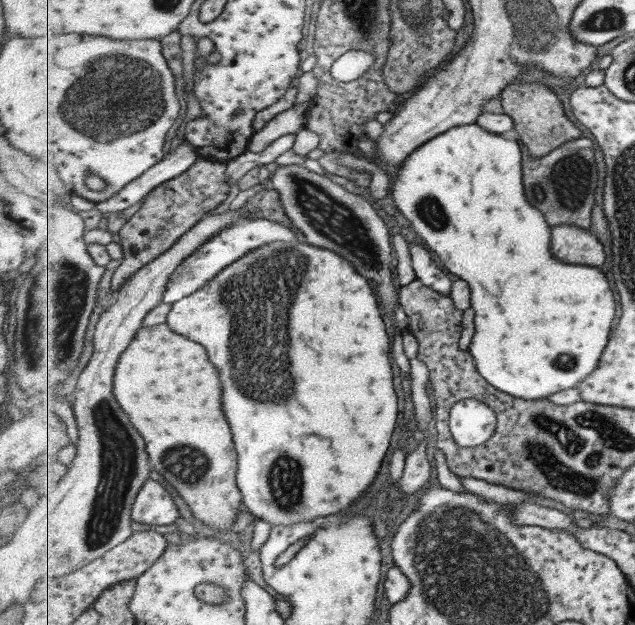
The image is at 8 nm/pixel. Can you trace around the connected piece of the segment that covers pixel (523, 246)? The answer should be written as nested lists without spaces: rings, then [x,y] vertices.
[[[478,123],[470,126],[459,126],[434,137],[424,146],[413,152],[403,163],[398,174],[391,180],[392,201],[401,214],[411,223],[414,231],[424,240],[426,247],[438,254],[438,259],[451,274],[458,279],[469,282],[471,286],[471,307],[475,309],[475,335],[469,345],[469,353],[473,355],[475,367],[479,375],[485,375],[497,389],[505,393],[521,397],[521,399],[541,399],[563,389],[577,388],[581,381],[600,365],[607,343],[611,342],[613,323],[617,319],[617,303],[611,291],[611,285],[597,267],[585,265],[567,265],[551,255],[551,227],[545,221],[545,215],[535,209],[525,199],[523,148],[517,141],[509,141],[501,134],[491,133]]]

